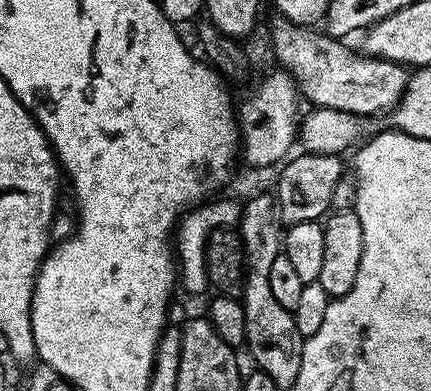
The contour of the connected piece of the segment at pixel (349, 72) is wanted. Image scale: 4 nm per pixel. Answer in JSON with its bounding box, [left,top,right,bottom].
[272,17,410,117]

